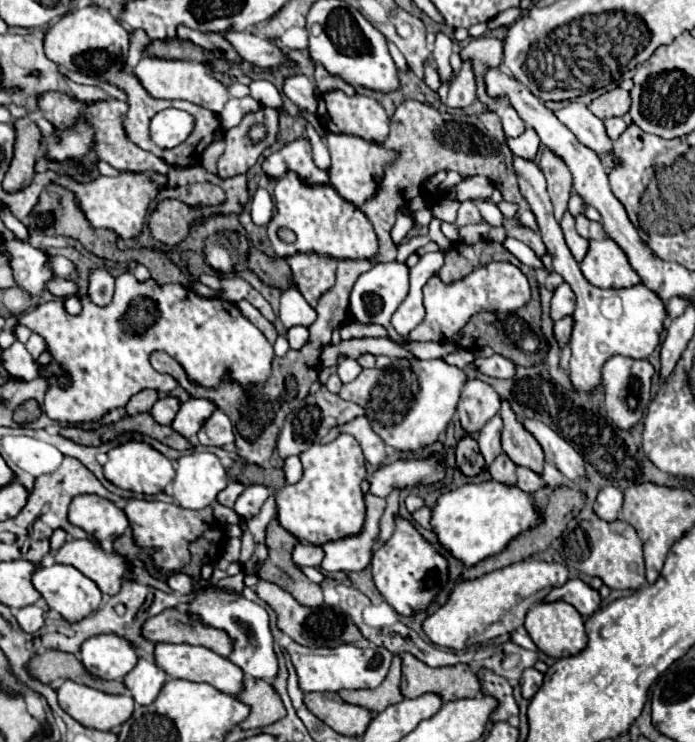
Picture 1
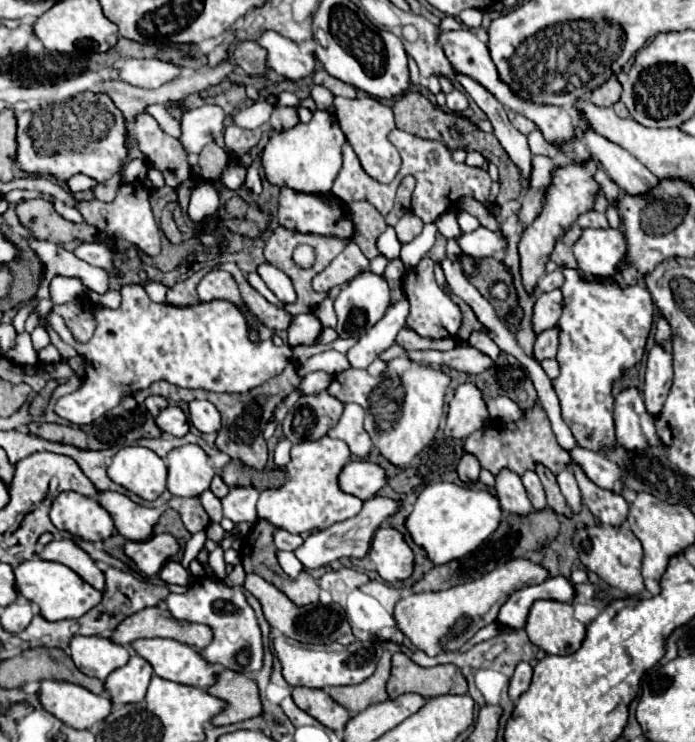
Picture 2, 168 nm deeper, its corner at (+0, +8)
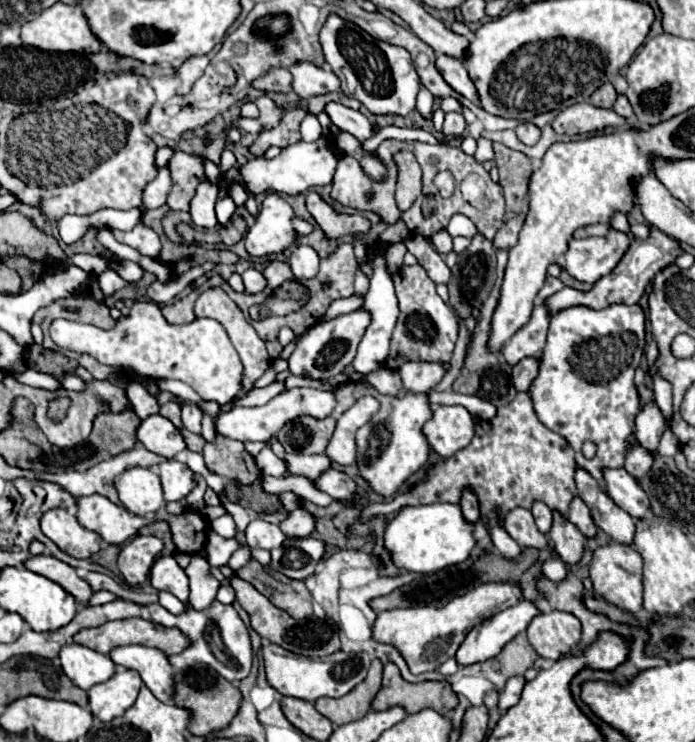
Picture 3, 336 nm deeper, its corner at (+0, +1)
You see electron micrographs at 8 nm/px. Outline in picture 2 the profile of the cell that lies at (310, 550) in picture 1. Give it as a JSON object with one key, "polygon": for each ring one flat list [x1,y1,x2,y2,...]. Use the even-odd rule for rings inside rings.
{"polygon":[[279,529,275,533,275,545,281,549,281,551,295,551,297,547,303,545,303,537,301,535,295,535,295,533,289,533,285,529]]}

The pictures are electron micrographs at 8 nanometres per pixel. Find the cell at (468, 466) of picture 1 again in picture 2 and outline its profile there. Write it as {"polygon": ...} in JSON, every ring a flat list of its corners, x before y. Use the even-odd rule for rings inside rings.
{"polygon":[[463,453,461,461,459,461,459,465,457,465,459,479,465,481,465,483,475,483,477,477,479,477,479,471,481,471,479,459,477,459,473,453]]}

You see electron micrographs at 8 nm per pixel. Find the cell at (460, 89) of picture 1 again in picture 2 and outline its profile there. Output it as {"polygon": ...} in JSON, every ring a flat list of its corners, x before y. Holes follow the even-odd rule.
{"polygon":[[453,89,451,93,447,93,447,109,449,109,449,111,461,113,461,111,467,109,467,105,469,105,469,101,467,101,465,93,461,93,461,91,457,91,457,89]]}

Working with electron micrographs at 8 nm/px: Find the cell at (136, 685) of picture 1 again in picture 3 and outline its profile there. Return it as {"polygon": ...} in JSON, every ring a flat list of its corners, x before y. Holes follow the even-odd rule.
{"polygon":[[117,668,107,682,95,684,87,690,89,710,93,718,99,718,101,722,111,722,111,718,125,714,125,710,133,706,141,684,143,682,139,674,135,674,135,670]]}

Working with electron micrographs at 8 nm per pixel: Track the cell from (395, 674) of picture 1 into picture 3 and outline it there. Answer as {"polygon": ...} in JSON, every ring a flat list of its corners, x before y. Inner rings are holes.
{"polygon":[[373,658,367,678,359,682,359,686,355,686,349,694,341,698,319,698,315,702,317,712,329,718,333,726,341,726,363,718,371,710,371,700,379,692,381,672,383,672,383,664,377,658]]}

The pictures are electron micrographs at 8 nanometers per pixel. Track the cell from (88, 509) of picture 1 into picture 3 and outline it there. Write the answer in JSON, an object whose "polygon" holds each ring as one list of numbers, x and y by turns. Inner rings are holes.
{"polygon":[[49,510,41,516,43,534,53,540,63,552,73,558,89,558,101,548,101,538,95,532,83,530,77,518,67,510]]}

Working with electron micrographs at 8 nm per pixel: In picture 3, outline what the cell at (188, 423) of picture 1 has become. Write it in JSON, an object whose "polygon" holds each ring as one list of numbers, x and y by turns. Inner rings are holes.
{"polygon":[[153,414,151,418,141,420,137,428,137,440,151,452,163,458,177,458,179,452,185,450,185,442,181,432,171,424,171,420,161,414]]}

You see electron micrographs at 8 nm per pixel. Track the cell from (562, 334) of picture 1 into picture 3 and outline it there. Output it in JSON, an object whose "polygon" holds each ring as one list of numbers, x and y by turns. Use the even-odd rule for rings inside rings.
{"polygon":[[525,358,517,366,513,366,511,382,513,382,515,390,517,392,525,392,527,386,531,386,531,382,535,380,537,370,539,370,539,360,537,358]]}

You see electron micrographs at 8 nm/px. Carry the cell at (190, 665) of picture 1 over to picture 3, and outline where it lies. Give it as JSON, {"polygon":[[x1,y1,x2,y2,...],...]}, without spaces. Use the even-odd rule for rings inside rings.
{"polygon":[[119,646,109,652,109,658,115,666,125,666,139,672,143,684,159,702,172,702,173,668,165,654,159,654,159,650,151,650,147,646]]}

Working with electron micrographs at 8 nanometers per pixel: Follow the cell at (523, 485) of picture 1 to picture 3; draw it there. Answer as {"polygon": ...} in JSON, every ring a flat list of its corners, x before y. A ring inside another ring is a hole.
{"polygon":[[535,502,531,512,533,512,533,518,535,518,537,528,539,528,543,534,547,534,547,532,551,530,551,522,553,522,551,510,549,510,549,508,547,508,543,502]]}

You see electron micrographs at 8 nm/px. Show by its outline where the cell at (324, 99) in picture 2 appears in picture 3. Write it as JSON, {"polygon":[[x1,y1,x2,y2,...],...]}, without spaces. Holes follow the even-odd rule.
{"polygon":[[331,102,331,104,327,104,325,112,333,120,333,124,337,124,341,130,353,134,361,142,365,142,367,138,371,138,375,134,375,132,371,132,373,124,369,122,369,118,365,118,361,112,355,112,343,104]]}

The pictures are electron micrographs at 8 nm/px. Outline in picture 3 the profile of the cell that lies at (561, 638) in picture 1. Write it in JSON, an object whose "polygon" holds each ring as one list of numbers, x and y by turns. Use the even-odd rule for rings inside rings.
{"polygon":[[553,610,551,614,535,616,525,634,539,656,559,660,581,640,581,624,573,614]]}

